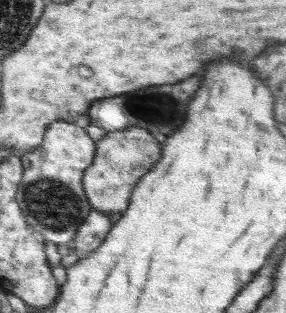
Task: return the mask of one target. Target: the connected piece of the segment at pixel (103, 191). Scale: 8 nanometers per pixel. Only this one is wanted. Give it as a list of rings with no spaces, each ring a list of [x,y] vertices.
[[[127,127],[108,131],[98,142],[98,153],[90,167],[84,171],[83,188],[91,209],[116,218],[130,205],[131,195],[140,178],[146,175],[160,159],[158,141],[143,127]]]

